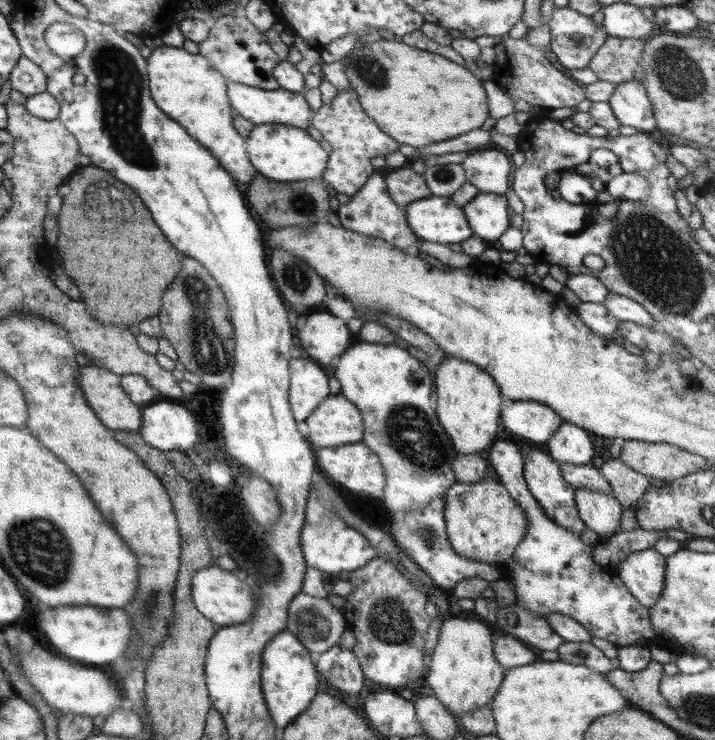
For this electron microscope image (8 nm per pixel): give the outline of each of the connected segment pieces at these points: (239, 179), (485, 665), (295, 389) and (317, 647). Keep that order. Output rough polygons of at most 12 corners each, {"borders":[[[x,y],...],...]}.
{"borders":[[[198,53],[146,59],[155,106],[243,191],[257,172],[227,82]],[[442,620],[424,676],[457,720],[489,707],[504,670],[479,621]],[[305,356],[290,357],[288,403],[302,426],[331,380]],[[299,592],[285,630],[315,656],[348,628],[326,597]]]}

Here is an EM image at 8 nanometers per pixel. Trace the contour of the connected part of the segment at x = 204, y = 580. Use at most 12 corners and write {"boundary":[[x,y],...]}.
{"boundary":[[216,564],[193,575],[195,608],[217,628],[253,616],[256,595]]}

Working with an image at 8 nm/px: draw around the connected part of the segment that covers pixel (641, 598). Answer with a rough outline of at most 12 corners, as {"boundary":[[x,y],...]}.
{"boundary":[[631,551],[615,573],[647,610],[659,598],[665,557]]}

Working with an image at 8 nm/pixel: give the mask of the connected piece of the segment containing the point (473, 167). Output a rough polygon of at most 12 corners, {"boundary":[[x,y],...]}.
{"boundary":[[497,147],[470,152],[460,165],[479,193],[504,194],[514,169]]}

